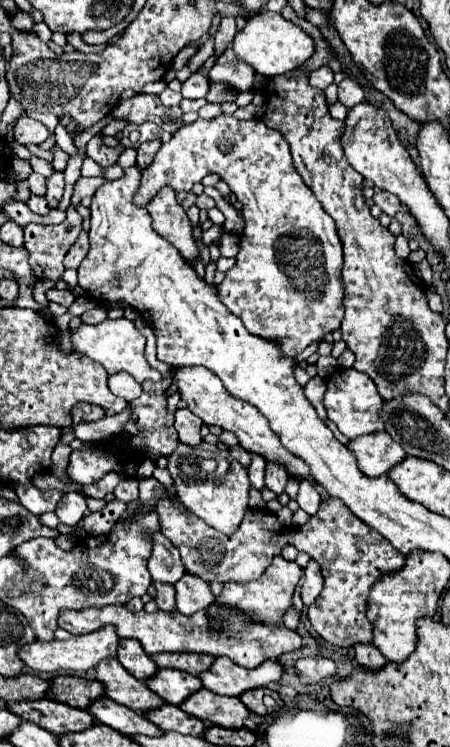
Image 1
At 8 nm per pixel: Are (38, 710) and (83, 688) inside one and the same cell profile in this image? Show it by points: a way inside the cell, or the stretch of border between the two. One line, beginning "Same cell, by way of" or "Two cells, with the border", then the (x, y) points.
Two cells, with the border (46, 696), (50, 699), (60, 701), (60, 703), (66, 703), (66, 705), (69, 705), (70, 707), (75, 707), (76, 709), (89, 710)

